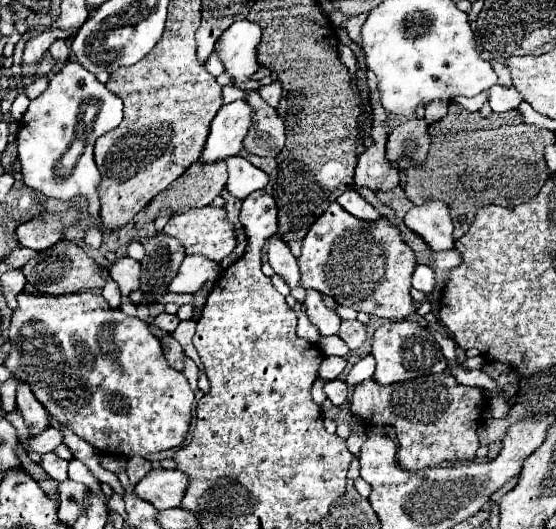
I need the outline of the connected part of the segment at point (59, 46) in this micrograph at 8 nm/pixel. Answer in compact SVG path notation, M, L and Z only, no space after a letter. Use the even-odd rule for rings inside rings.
M57 38L57 42L53 42L53 46L49 48L49 52L51 52L53 58L57 58L61 62L69 58L69 46L67 46L67 42L63 38Z

